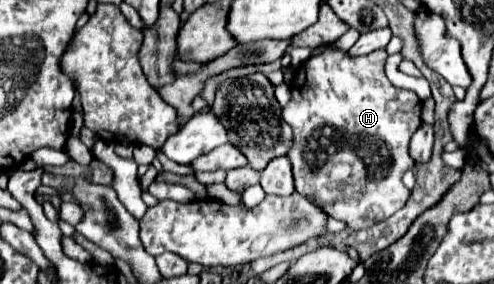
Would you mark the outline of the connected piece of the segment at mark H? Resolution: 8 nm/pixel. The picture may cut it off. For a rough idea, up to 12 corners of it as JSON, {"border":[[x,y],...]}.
{"border":[[320,46],[282,110],[296,190],[356,230],[410,196],[422,100]]}

